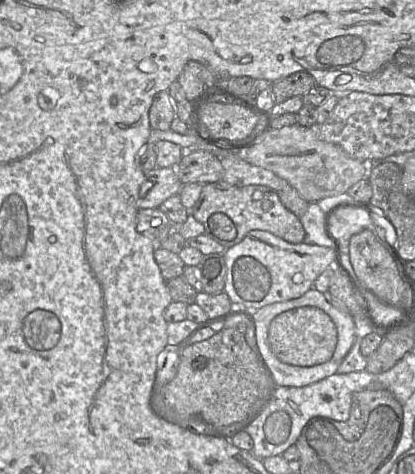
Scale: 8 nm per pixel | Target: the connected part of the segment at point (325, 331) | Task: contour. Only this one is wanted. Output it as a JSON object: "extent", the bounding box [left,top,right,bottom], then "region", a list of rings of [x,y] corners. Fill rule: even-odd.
{"extent":[268,306,337,366],"region":[[[304,306],[277,315],[268,328],[268,343],[282,362],[296,366],[314,366],[329,361],[337,345],[337,328],[323,310]]]}

